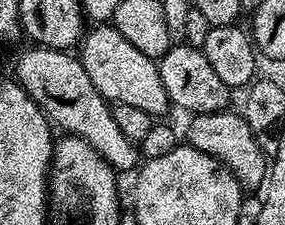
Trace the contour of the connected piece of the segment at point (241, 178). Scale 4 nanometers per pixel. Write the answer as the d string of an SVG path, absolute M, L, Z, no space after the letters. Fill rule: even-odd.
M226 110L192 115L188 121L190 122L187 126L186 143L197 148L197 152L205 152L220 166L224 166L236 178L244 191L258 191L268 181L268 155L261 152L261 148L258 147L254 134L243 115L236 111L233 113L233 110Z

